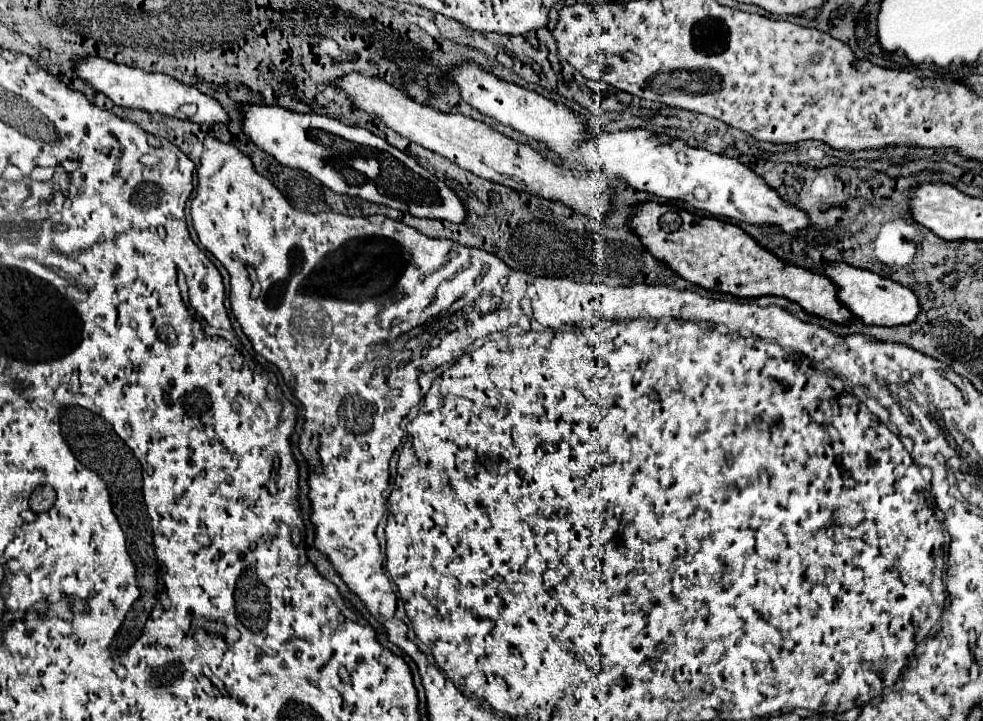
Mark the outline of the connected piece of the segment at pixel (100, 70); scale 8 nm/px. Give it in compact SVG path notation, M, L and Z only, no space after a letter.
M86 58L76 64L74 74L88 84L92 84L96 90L104 92L114 104L124 108L138 108L146 112L160 112L166 116L174 116L180 120L196 122L196 124L228 124L228 112L214 100L212 96L204 96L198 88L182 84L166 74L152 74L144 72L140 68L130 68L124 64L114 64L102 58Z

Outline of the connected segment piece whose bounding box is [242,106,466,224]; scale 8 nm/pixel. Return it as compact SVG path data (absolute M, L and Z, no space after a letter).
M246 106L242 112L244 132L258 148L272 154L280 164L312 174L338 194L358 196L416 218L450 220L454 224L466 220L466 206L450 186L366 128L346 126L320 114L296 114L280 106Z

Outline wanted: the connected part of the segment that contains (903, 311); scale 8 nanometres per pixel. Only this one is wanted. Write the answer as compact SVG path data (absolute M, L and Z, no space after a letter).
M830 264L824 268L824 272L840 290L838 290L838 298L840 302L864 324L878 324L878 326L900 326L900 324L910 324L918 318L920 314L920 302L918 296L902 286L896 284L888 278L882 278L870 270L862 270L862 268L854 268L848 264Z

